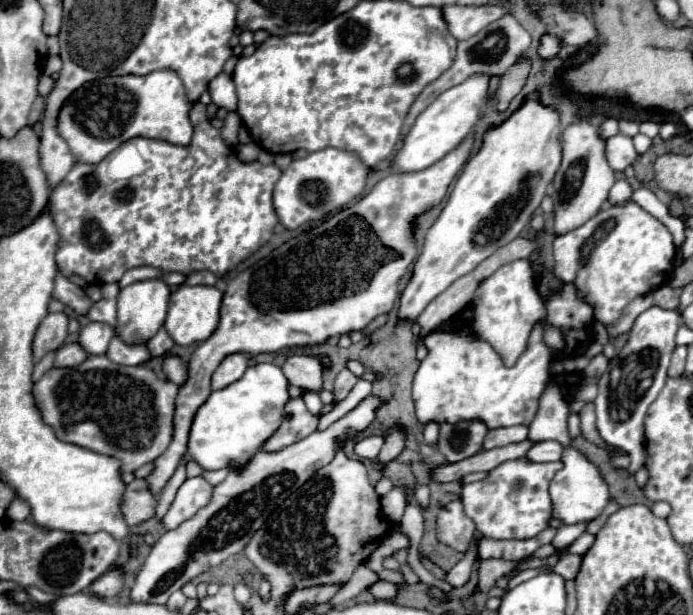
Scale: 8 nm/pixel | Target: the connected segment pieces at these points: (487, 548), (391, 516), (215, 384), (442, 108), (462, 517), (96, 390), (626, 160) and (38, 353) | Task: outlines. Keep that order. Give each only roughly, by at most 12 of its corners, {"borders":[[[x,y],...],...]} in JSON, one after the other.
{"borders":[[[545,528],[529,540],[479,538],[481,558],[525,560],[555,536]],[[405,490],[381,498],[385,518],[397,524],[405,510]],[[229,354],[213,372],[211,388],[239,380],[249,366],[245,354]],[[473,74],[419,114],[393,172],[423,170],[455,150],[489,100]],[[459,500],[437,518],[437,536],[459,552],[473,542],[475,522]],[[103,356],[33,384],[57,438],[135,472],[169,446],[177,388]],[[607,138],[607,160],[623,172],[637,160],[633,138]],[[47,314],[33,340],[33,360],[67,340],[67,316]]]}

